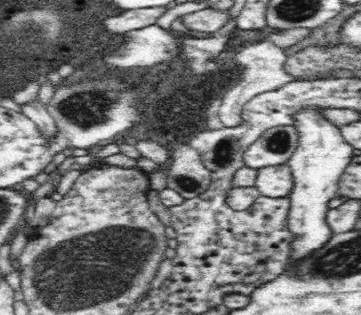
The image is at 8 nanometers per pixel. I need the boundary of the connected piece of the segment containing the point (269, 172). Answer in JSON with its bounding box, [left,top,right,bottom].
[254,164,294,198]

